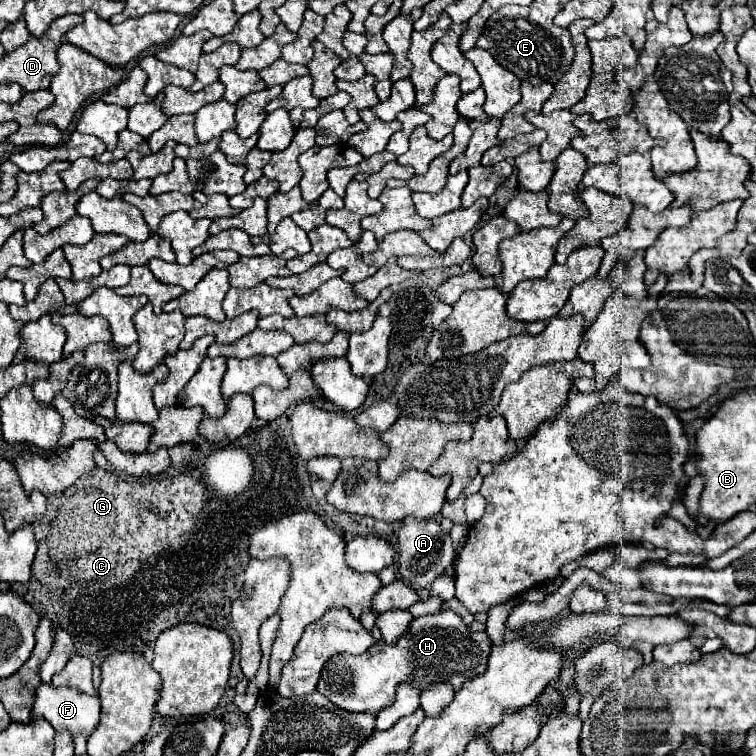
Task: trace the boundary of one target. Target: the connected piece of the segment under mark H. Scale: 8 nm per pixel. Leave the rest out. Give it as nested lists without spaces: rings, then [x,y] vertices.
[[[444,609],[440,613],[414,618],[408,632],[394,645],[378,641],[362,655],[334,655],[325,664],[316,691],[346,711],[376,715],[394,703],[394,693],[400,683],[428,689],[442,681],[450,683],[452,689],[458,691],[468,679],[486,671],[491,647],[492,641],[486,631],[473,632],[468,625],[458,625],[456,613],[452,609]]]

